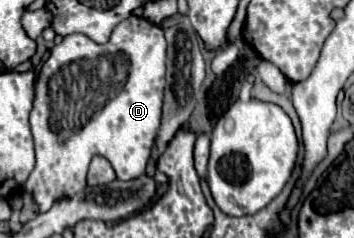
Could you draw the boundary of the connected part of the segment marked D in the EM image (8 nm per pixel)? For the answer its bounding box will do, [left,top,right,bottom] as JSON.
[25,16,167,212]

